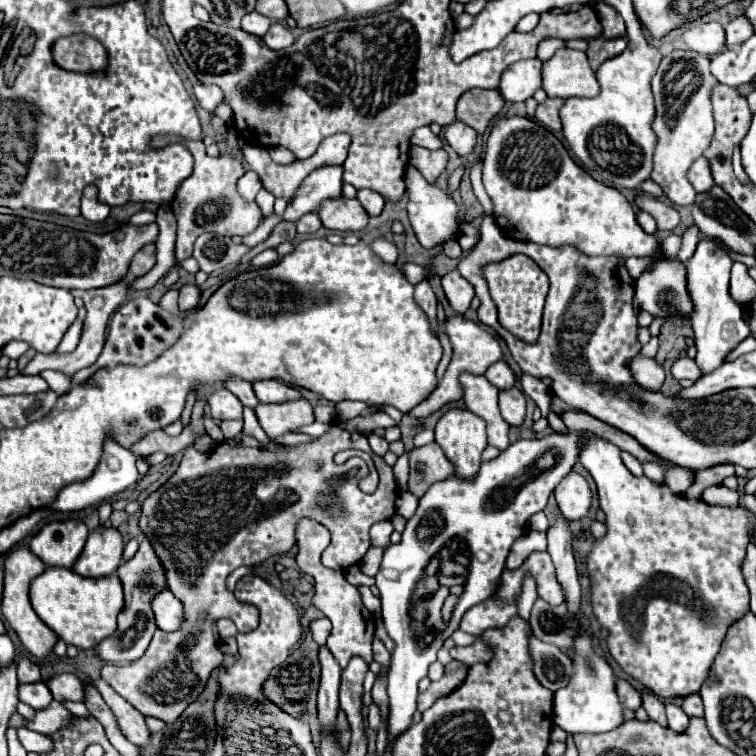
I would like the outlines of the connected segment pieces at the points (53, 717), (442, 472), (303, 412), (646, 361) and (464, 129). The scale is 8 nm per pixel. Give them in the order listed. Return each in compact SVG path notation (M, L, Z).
M51 702L47 710L39 710L33 720L29 720L27 728L41 732L41 734L53 734L55 730L59 732L63 726L73 724L75 716L61 704L61 702Z
M435 442L421 448L413 448L409 454L409 466L411 472L409 472L407 492L411 492L417 498L421 498L431 484L455 474L455 466L445 456L441 446Z
M303 398L281 404L259 404L255 408L255 414L269 438L279 438L283 434L297 432L301 426L313 422L313 408Z
M635 358L635 362L631 364L631 374L637 386L651 390L651 392L661 390L661 384L665 380L663 368L653 358Z
M455 120L455 122L451 122L451 124L447 126L447 130L445 130L445 140L449 142L449 146L451 146L459 156L467 156L467 154L471 154L473 148L475 148L477 132L475 132L471 126Z

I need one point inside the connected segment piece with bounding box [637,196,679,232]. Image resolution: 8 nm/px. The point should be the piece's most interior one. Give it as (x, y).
(667, 218)

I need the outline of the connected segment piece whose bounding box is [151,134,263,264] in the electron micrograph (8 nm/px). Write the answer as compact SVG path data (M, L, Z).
M171 134L156 136L151 141L151 146L153 148L163 148L173 142L183 142L191 150L191 154L195 158L193 174L179 188L177 196L171 202L171 208L173 208L173 212L177 216L175 262L181 264L185 258L191 256L193 244L195 244L197 236L205 232L205 228L215 228L215 232L219 232L221 236L237 236L237 234L247 236L259 226L263 214L261 214L261 210L259 210L259 206L255 202L245 202L237 194L235 184L243 176L245 166L235 154L221 154L219 158L211 158L211 156L205 154L203 141L183 140L179 136Z

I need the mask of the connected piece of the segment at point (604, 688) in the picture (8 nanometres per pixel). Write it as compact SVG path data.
M583 630L575 642L575 674L571 676L567 688L555 692L553 700L553 722L563 728L569 734L579 734L579 732L607 732L619 726L623 722L623 704L619 702L615 694L615 676L611 666L593 652L591 648L591 634Z

